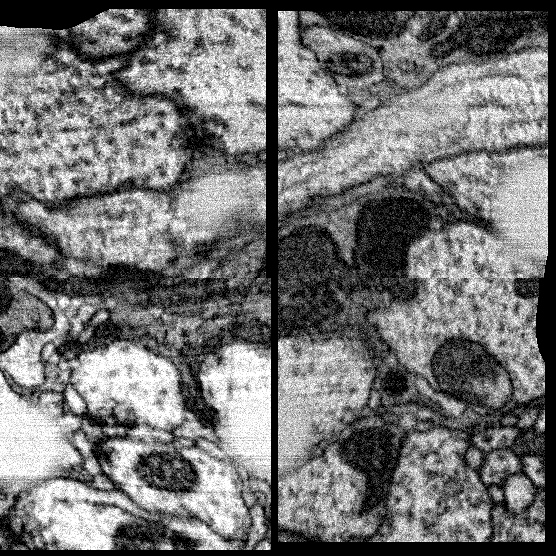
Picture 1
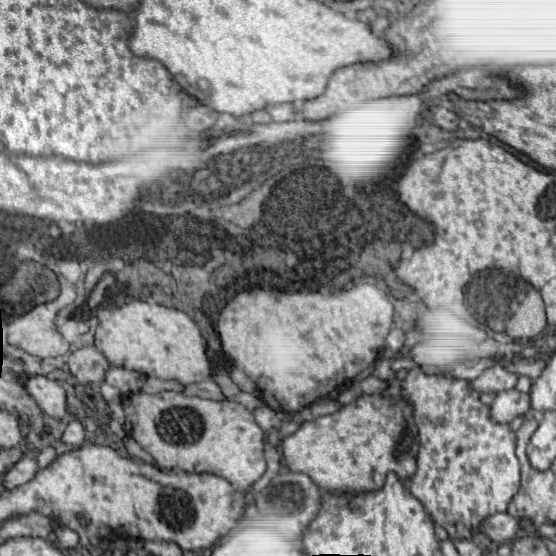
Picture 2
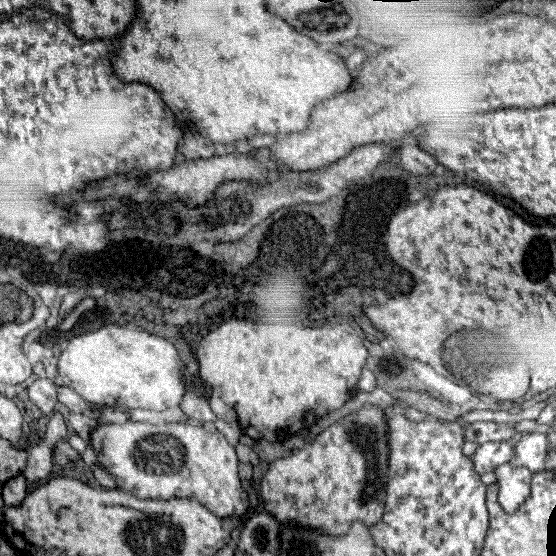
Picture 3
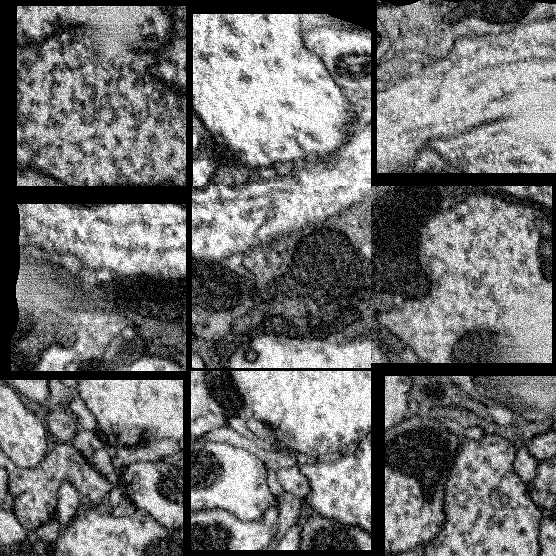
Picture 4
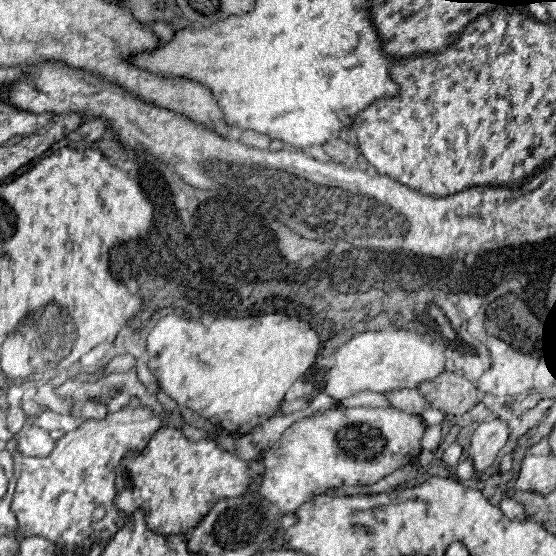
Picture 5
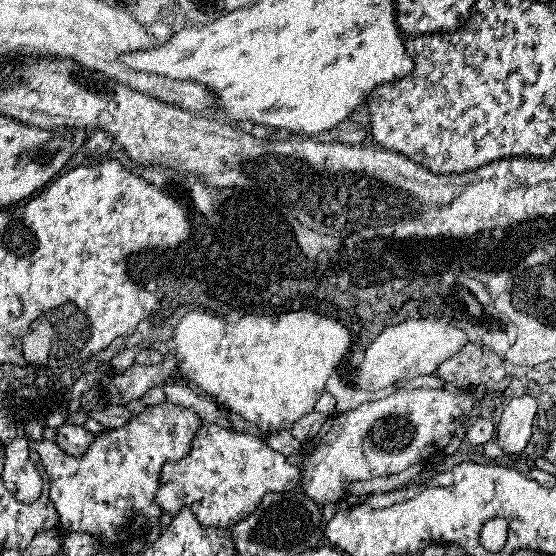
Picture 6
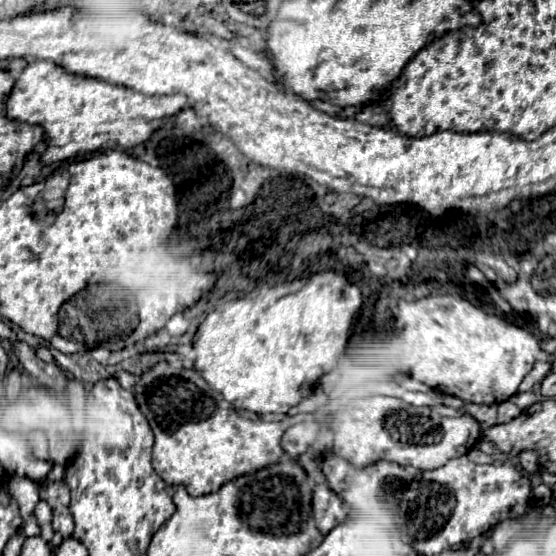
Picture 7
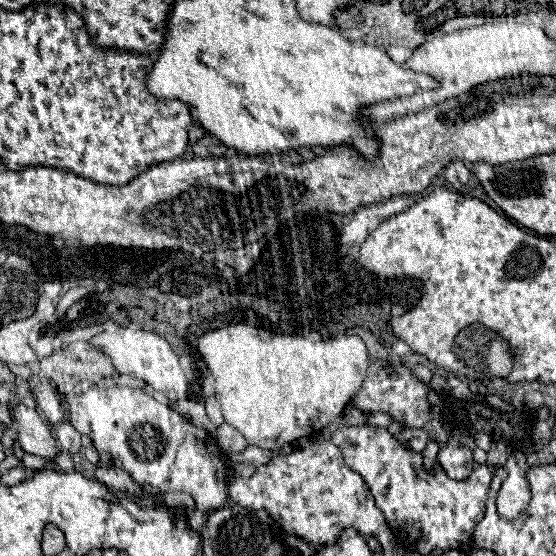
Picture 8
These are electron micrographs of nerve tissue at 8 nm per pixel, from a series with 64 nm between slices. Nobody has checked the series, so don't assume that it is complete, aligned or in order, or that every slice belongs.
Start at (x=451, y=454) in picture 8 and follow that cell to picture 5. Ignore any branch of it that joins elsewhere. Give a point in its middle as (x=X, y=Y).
(x=33, y=441)

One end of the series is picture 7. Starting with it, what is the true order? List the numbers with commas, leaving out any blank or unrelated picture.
7, 4, 1, 3, 2, 5, 6, 8

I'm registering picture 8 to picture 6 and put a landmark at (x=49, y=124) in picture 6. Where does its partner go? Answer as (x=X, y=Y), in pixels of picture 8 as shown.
(x=499, y=155)

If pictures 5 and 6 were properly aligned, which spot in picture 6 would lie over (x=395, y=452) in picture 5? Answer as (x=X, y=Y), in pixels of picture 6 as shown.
(x=424, y=439)

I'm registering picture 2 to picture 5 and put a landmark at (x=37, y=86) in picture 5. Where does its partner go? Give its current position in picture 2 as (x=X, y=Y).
(x=510, y=81)

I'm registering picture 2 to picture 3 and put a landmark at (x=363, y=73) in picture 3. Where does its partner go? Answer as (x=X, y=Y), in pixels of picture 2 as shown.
(x=378, y=42)

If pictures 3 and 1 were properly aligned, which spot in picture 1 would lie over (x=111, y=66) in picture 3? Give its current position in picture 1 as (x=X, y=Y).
(x=125, y=88)

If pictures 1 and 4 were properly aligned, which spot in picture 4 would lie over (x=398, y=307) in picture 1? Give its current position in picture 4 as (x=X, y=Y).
(x=414, y=310)

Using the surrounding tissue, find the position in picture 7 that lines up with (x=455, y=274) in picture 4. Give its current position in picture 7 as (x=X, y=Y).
(x=141, y=232)

